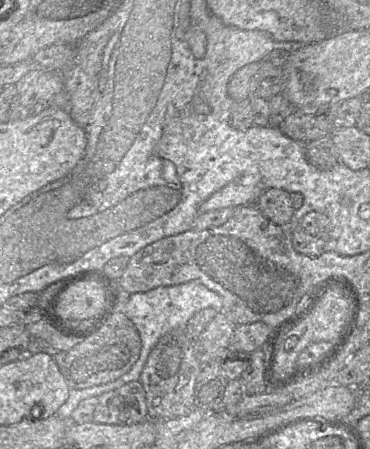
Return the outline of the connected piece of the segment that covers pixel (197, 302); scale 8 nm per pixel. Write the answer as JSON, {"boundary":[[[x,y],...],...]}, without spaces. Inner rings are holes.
{"boundary":[[[189,281],[174,286],[161,286],[144,293],[130,294],[127,302],[120,310],[131,320],[139,333],[141,352],[138,360],[127,373],[115,381],[86,389],[70,389],[68,399],[59,407],[56,416],[64,420],[70,420],[72,412],[81,401],[91,397],[99,397],[103,393],[118,389],[129,382],[139,381],[148,356],[160,338],[171,331],[184,330],[187,322],[197,312],[206,308],[213,308],[221,313],[222,307],[222,298],[199,281]]]}

